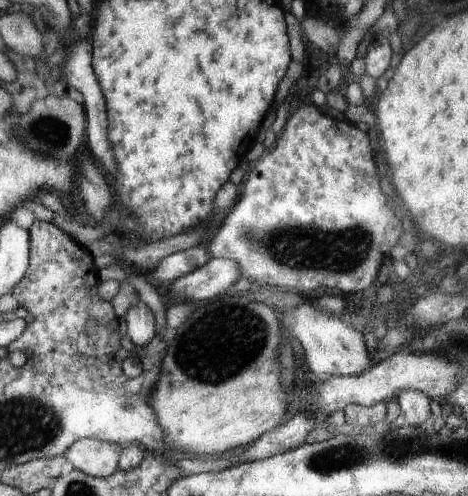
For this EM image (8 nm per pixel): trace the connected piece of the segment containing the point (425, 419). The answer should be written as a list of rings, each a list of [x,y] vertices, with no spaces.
[[[404,390],[396,398],[404,422],[408,426],[427,426],[433,420],[430,412],[430,398],[418,390]]]

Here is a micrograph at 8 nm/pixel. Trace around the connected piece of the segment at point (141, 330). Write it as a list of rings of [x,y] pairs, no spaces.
[[[142,300],[129,307],[123,318],[123,331],[139,351],[157,337],[154,314]]]

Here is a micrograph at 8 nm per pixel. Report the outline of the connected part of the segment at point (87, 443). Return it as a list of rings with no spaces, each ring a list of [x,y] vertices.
[[[82,438],[65,452],[67,460],[88,476],[106,478],[119,469],[120,445]]]

